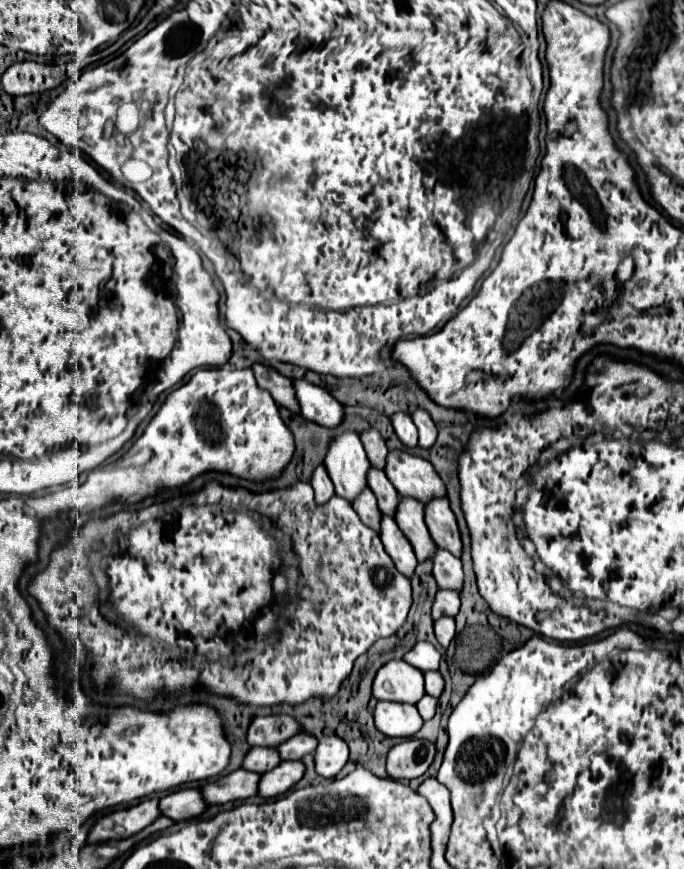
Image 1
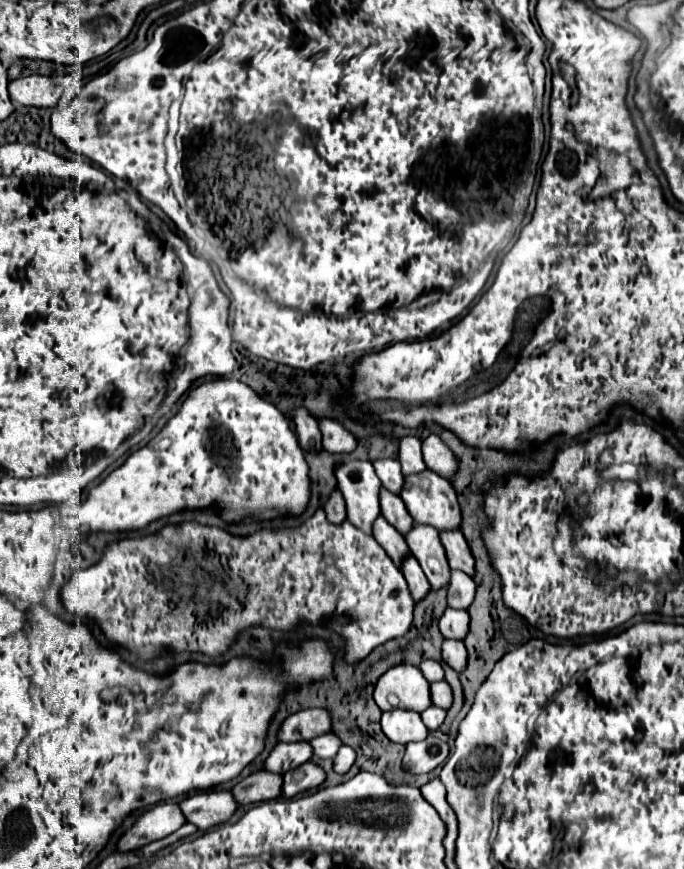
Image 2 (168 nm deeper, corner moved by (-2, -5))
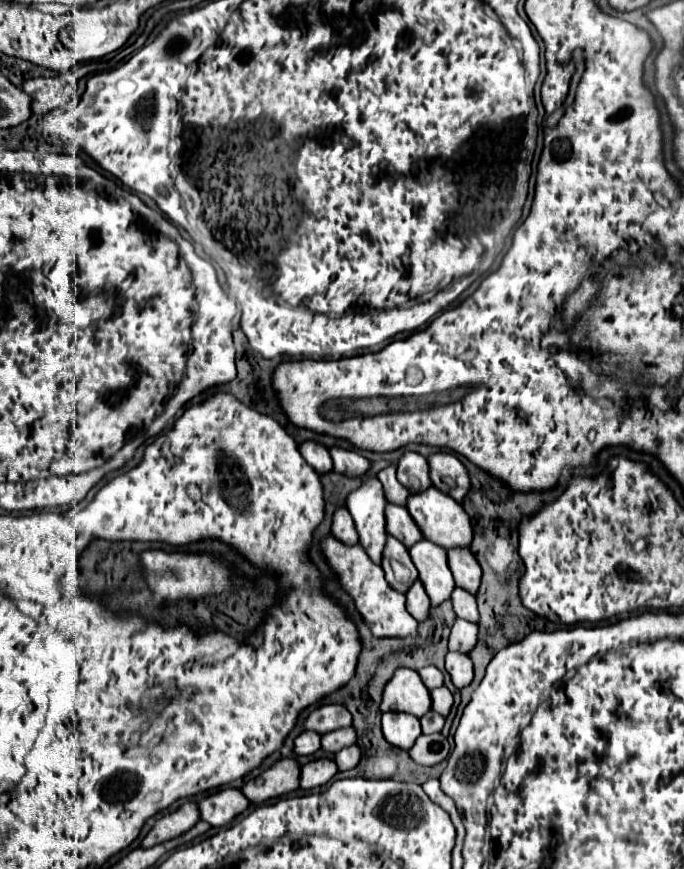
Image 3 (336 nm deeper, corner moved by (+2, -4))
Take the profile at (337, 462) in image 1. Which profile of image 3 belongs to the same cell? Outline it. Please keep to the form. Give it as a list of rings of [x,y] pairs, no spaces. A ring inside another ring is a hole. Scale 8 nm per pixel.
[[[372,477],[364,481],[356,491],[352,491],[346,499],[346,507],[354,519],[356,531],[360,535],[360,545],[366,549],[368,557],[380,565],[382,549],[386,545],[386,521],[384,507],[386,497],[382,491],[382,483]]]

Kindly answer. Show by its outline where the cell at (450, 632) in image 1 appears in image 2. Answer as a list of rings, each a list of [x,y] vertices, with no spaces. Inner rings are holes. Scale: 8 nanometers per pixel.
[[[446,638],[442,642],[442,658],[446,664],[450,664],[456,672],[460,672],[466,666],[466,648],[462,640],[452,640]]]

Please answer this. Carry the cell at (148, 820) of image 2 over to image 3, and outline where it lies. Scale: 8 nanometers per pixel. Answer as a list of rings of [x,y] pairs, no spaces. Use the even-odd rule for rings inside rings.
[[[186,801],[174,813],[168,813],[162,819],[156,821],[156,825],[152,827],[152,831],[142,841],[142,847],[154,847],[158,843],[170,841],[170,839],[186,833],[188,829],[192,829],[198,821],[200,821],[198,805],[194,801]]]

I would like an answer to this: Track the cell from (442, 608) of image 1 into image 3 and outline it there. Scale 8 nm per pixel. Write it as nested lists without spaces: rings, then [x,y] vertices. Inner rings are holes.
[[[456,619],[450,633],[450,651],[470,653],[476,641],[478,641],[478,625],[464,619]]]

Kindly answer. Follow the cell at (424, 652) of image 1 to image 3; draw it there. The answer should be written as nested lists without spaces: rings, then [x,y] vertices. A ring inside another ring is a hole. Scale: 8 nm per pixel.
[[[428,665],[428,667],[422,667],[420,671],[420,677],[422,677],[422,681],[424,681],[424,685],[428,687],[428,689],[436,689],[436,687],[442,687],[442,673],[436,669],[436,667],[432,667],[432,665]]]

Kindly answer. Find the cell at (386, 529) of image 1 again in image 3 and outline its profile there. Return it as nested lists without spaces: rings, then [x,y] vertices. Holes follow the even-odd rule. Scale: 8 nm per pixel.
[[[416,581],[410,587],[410,591],[406,593],[406,607],[416,617],[418,623],[428,619],[428,615],[430,615],[430,599],[428,599],[428,595],[426,595],[426,591],[424,591],[420,581]]]

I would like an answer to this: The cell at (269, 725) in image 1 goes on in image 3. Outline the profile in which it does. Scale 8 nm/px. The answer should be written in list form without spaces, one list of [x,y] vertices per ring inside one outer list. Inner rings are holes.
[[[322,705],[310,713],[310,717],[304,723],[304,729],[324,735],[350,725],[352,725],[352,717],[344,705]]]

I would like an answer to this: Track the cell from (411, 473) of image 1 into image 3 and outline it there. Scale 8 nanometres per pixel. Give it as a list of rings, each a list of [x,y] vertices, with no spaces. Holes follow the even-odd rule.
[[[430,487],[424,493],[410,495],[406,507],[408,507],[408,513],[412,515],[412,519],[416,521],[418,529],[422,531],[422,535],[428,541],[434,541],[438,547],[442,547],[446,551],[458,549],[458,547],[470,547],[470,541],[474,537],[474,533],[470,529],[470,517],[466,517],[466,511],[462,509],[462,505],[456,503],[454,499],[450,499],[446,493],[438,491],[436,487]]]

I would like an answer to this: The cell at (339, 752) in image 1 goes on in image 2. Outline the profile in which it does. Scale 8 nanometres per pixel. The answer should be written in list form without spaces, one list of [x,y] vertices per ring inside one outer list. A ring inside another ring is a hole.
[[[342,746],[342,748],[338,750],[338,754],[334,756],[334,772],[346,774],[346,772],[350,770],[350,766],[354,764],[354,758],[356,758],[354,750],[352,750],[350,746]]]

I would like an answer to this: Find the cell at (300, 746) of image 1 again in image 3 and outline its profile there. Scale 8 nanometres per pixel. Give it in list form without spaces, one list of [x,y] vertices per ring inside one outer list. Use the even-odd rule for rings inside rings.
[[[352,727],[336,729],[336,731],[322,735],[322,749],[328,753],[338,753],[340,749],[344,749],[346,745],[352,745],[352,743],[356,743],[356,733]]]

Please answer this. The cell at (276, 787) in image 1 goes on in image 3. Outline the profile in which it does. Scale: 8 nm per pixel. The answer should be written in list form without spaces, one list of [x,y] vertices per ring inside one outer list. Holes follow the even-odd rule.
[[[316,759],[306,765],[302,765],[300,775],[300,787],[302,789],[314,789],[326,785],[334,775],[338,773],[338,767],[332,759]]]

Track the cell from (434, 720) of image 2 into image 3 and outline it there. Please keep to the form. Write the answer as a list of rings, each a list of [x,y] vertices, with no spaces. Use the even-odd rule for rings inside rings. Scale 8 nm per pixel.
[[[428,711],[428,713],[420,719],[420,723],[422,723],[422,733],[438,733],[438,731],[442,731],[442,727],[444,727],[444,717],[438,715],[436,711]]]

